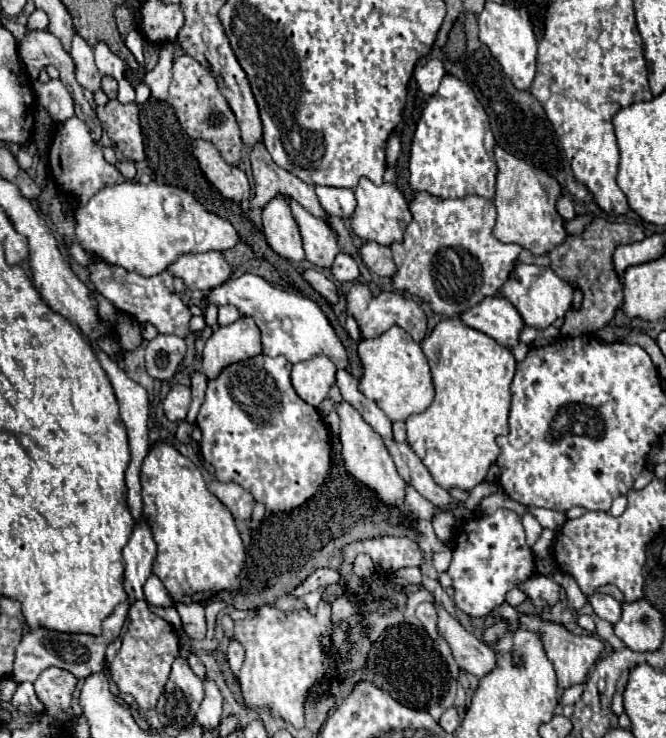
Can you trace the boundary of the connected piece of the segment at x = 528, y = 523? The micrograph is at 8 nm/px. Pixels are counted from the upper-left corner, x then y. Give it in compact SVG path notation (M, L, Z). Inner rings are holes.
M525 512L523 516L521 516L521 522L523 522L523 526L525 526L525 534L527 534L527 544L529 546L533 546L535 542L537 542L537 538L541 536L541 532L543 532L543 526L537 522L537 518L533 516L533 514L529 514L529 512Z

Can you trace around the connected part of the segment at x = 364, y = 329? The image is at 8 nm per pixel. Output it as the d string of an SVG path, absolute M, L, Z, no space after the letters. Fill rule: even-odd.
M355 284L349 290L349 294L347 294L347 312L353 318L357 318L363 338L375 338L375 336L383 334L385 330L389 330L393 324L405 328L415 342L421 342L425 332L427 332L427 318L425 318L425 312L421 310L421 306L417 302L403 298L397 292L381 292L379 296L371 296L371 292L365 284Z

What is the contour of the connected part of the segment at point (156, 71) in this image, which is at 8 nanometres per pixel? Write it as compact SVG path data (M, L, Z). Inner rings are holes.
M165 44L159 56L159 62L153 70L149 70L143 78L143 82L149 86L151 90L151 98L159 100L159 98L167 98L167 90L171 84L171 66L173 66L173 56L175 54L175 46L173 44Z

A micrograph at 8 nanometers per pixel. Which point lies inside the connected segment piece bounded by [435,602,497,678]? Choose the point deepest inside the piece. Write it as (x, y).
(472, 655)

